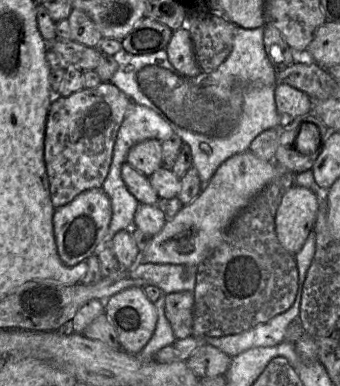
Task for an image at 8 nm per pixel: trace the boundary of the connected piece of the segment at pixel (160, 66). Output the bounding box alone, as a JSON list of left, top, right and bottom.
[110,26,280,190]

